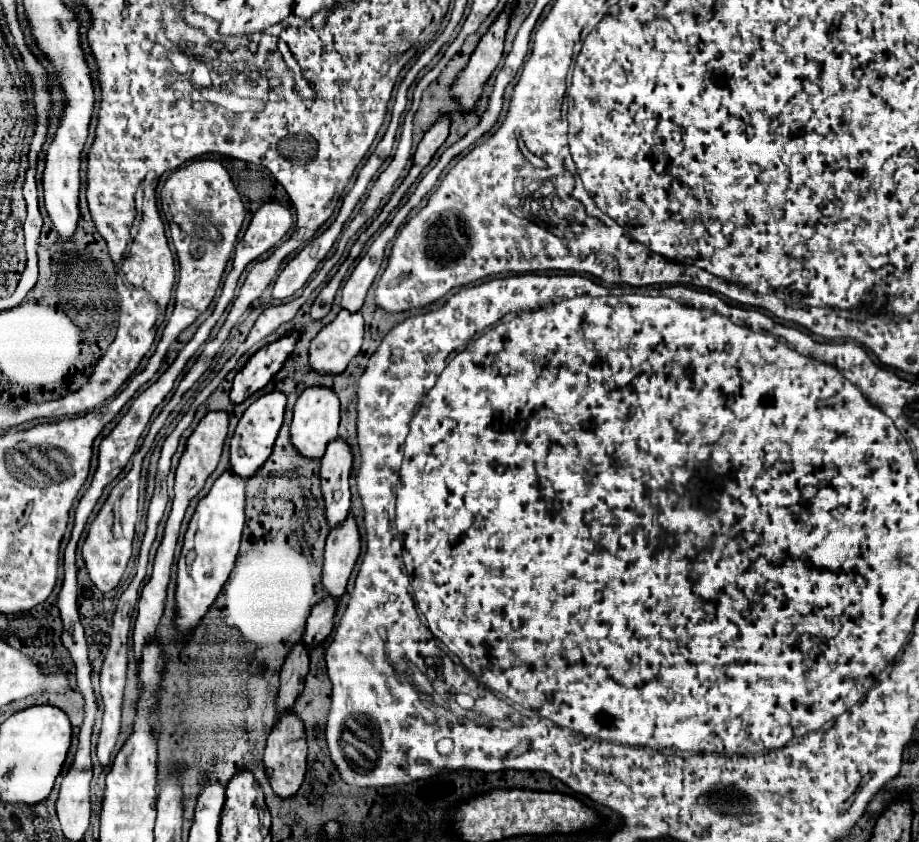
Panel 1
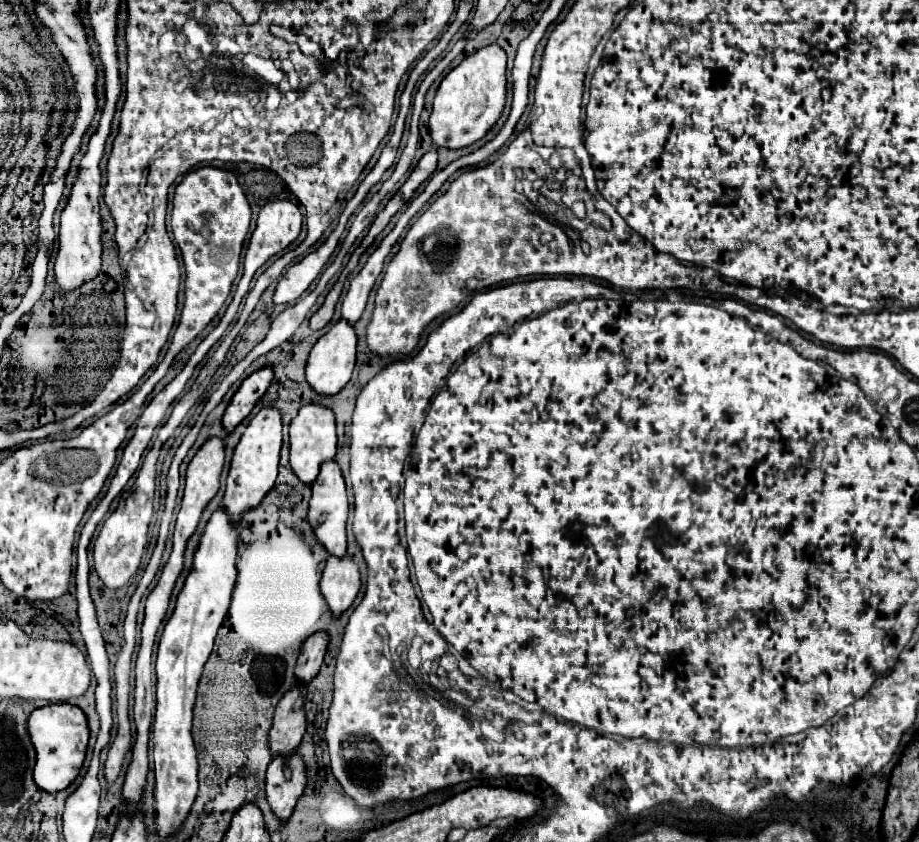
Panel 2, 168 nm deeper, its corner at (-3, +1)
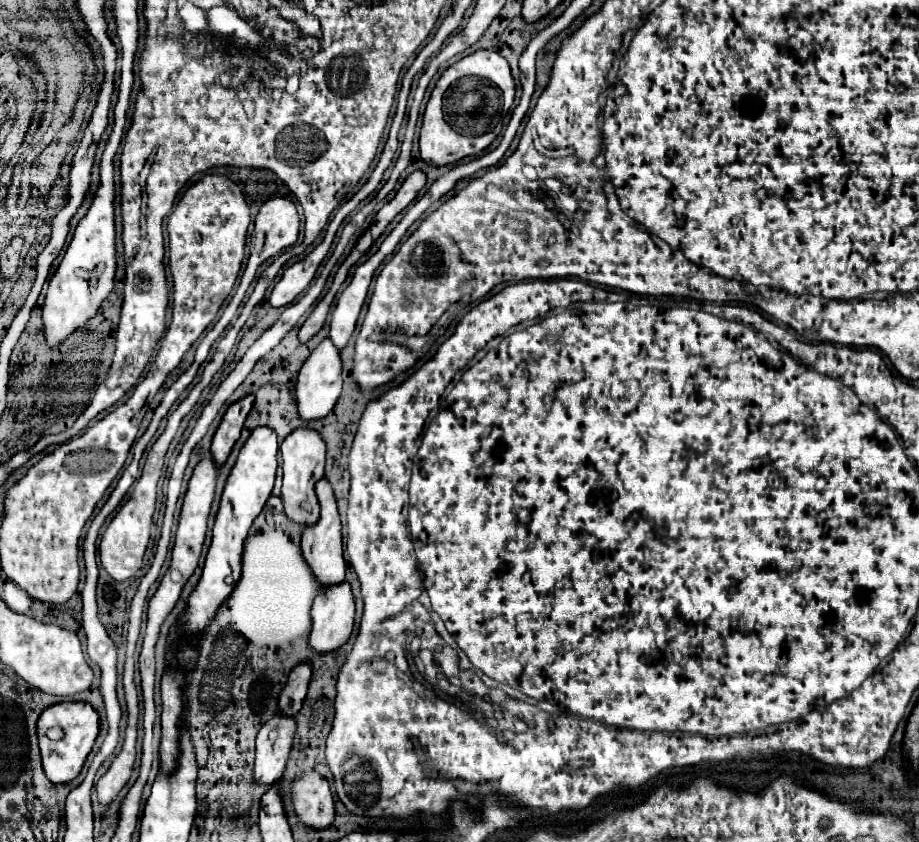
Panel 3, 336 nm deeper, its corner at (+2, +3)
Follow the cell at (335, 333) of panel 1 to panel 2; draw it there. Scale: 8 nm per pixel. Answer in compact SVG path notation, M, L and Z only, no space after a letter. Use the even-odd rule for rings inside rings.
M339 319L325 335L319 337L319 341L313 345L307 361L307 383L317 391L325 395L339 393L347 381L351 379L353 367L355 367L355 353L357 353L357 333L353 323Z

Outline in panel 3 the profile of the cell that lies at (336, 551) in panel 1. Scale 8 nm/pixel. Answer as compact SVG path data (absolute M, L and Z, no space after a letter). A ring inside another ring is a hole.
M348 583L320 589L312 607L312 631L308 647L314 653L340 649L354 629L354 599Z

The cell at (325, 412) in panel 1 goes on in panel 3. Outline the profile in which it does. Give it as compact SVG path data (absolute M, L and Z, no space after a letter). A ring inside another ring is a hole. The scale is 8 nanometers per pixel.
M296 429L294 433L290 433L282 445L282 469L284 469L284 483L282 483L282 503L284 503L284 513L288 519L292 519L294 523L308 527L314 525L314 521L318 521L320 517L320 505L314 493L314 485L324 477L324 455L326 455L326 443L322 441L320 433L312 431L312 429ZM302 503L308 503L308 507L304 509Z

